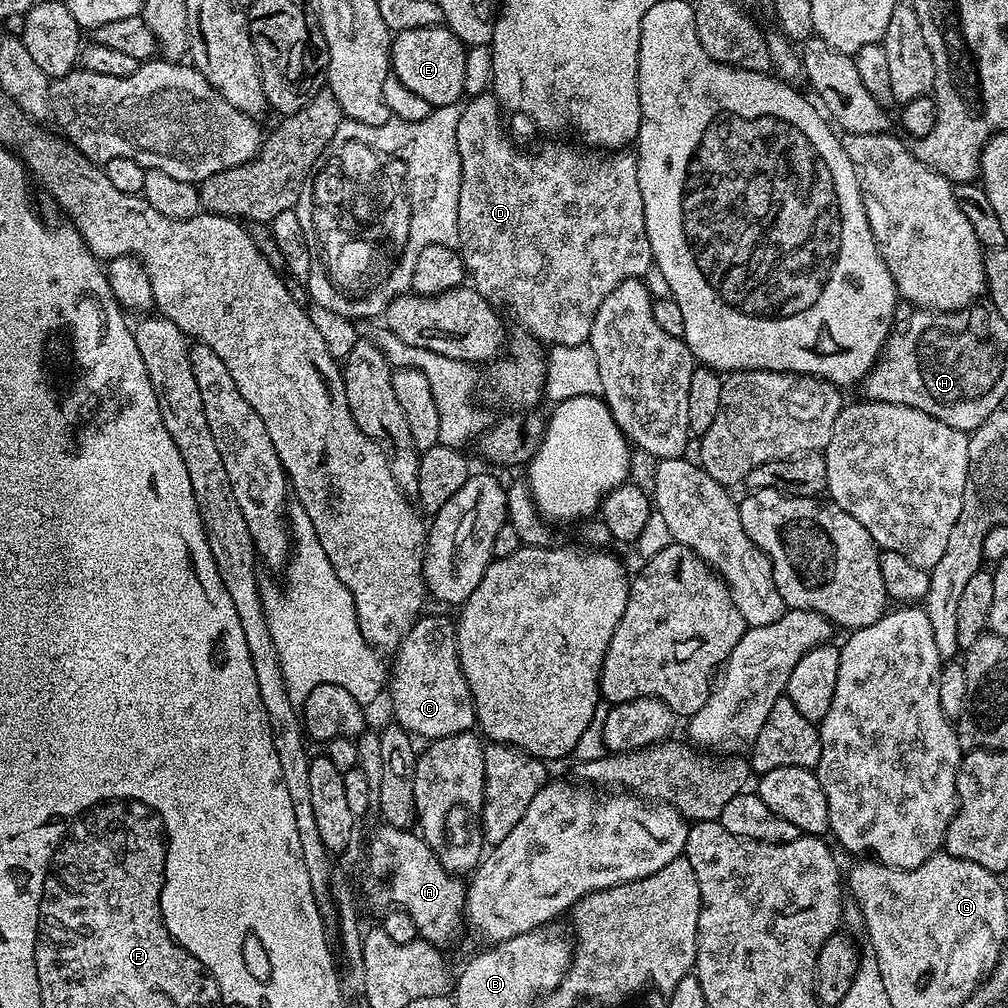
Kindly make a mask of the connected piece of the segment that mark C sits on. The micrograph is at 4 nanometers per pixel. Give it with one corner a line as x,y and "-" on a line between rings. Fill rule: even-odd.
424,614
417,619
416,625
404,635
404,641
400,644
399,648
395,649
394,655
391,657
392,660
392,672
390,668
390,679
386,684
386,696
392,699
392,712
394,715
395,723
399,724
401,728
404,728
413,737
419,738
419,736
425,736
425,741
431,742
436,740
439,736
453,736
459,732
472,732
477,727
476,722
476,706
472,703
472,695
468,689
468,683
466,678
462,674
460,669
460,655
456,649
456,629
453,621
447,620
444,616
428,616

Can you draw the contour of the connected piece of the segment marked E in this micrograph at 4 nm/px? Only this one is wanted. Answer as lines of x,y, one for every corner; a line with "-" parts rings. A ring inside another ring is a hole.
447,26
397,32
390,44
390,68
406,90
414,90
427,104
445,108
464,96
466,45

